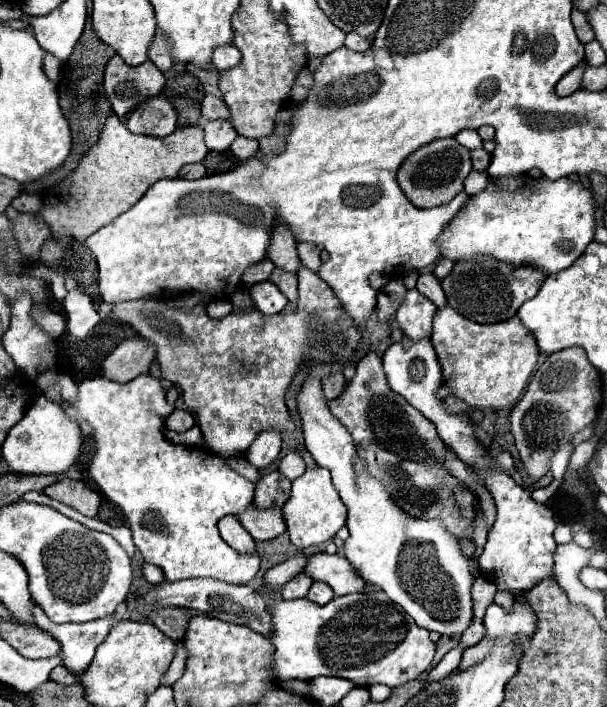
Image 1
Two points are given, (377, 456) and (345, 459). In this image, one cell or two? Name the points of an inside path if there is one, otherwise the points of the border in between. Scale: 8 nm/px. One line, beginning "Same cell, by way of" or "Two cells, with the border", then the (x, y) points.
Two cells, with the border (338, 421), (345, 426), (353, 437), (358, 459), (362, 460), (371, 476), (381, 481), (381, 484), (383, 484), (389, 494)

